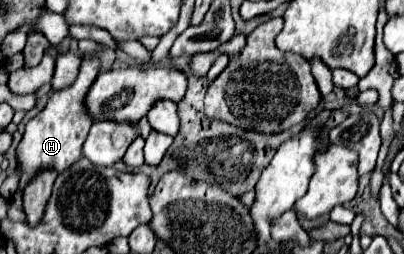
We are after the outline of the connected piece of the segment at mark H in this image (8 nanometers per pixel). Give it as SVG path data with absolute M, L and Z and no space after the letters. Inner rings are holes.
M83 57L81 59L81 67L79 67L79 75L73 81L73 85L61 89L61 91L53 91L49 95L47 105L43 107L43 111L39 111L25 127L25 135L17 147L17 159L21 165L21 181L19 185L25 187L25 183L41 169L45 167L53 167L55 171L61 173L61 169L67 169L69 165L73 165L79 157L81 157L81 147L83 141L91 129L93 119L87 113L85 107L85 97L87 91L91 89L93 81L99 75L99 57Z

